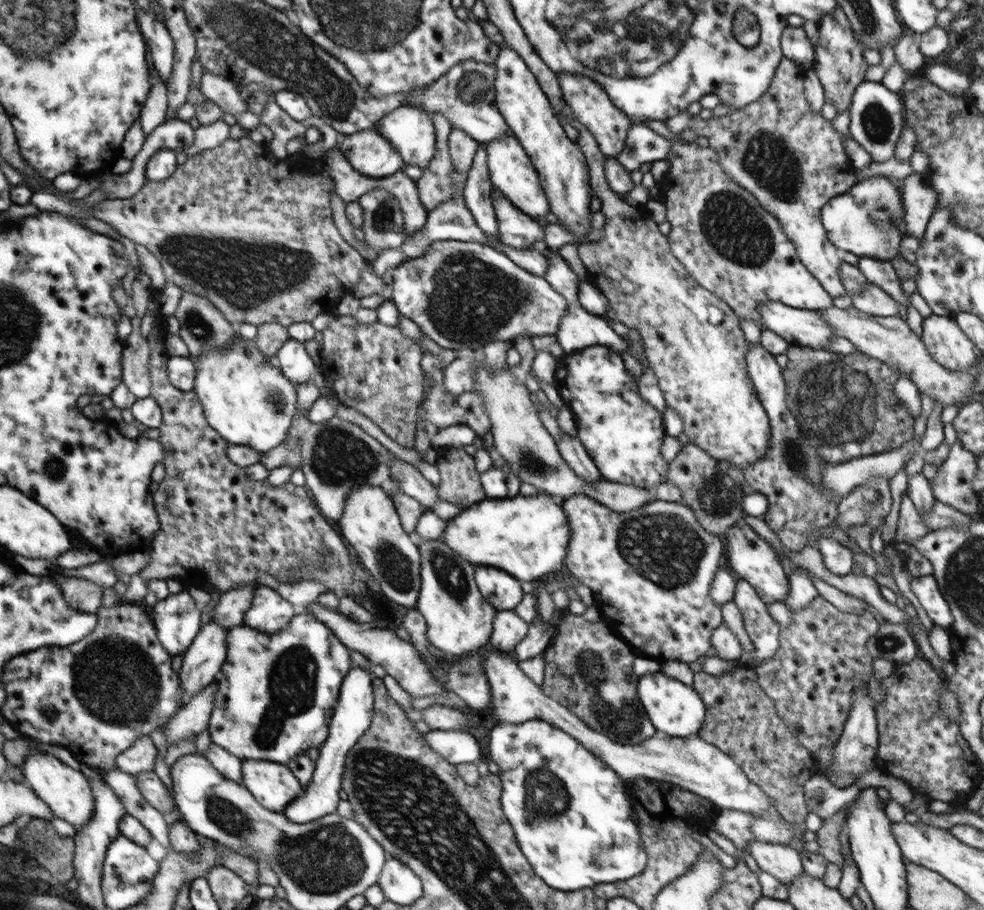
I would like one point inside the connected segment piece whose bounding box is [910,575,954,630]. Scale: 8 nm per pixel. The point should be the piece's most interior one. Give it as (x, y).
(925, 588)

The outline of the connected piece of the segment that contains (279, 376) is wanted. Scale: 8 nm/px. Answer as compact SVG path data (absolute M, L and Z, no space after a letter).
M238 334L230 344L209 350L194 358L197 374L193 392L204 406L204 414L209 426L220 433L229 445L244 445L258 450L260 454L270 452L285 442L292 427L292 418L297 412L297 390L283 372L275 367L267 356L256 347L254 340Z

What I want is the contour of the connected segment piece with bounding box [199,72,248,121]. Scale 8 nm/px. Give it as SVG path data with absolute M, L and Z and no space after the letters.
M204 72L199 83L200 92L208 102L217 104L227 115L234 120L241 112L248 111L246 102L239 95L236 84L218 74Z

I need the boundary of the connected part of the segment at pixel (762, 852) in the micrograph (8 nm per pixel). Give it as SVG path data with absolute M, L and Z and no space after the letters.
M756 840L749 844L749 852L760 869L780 881L783 887L802 875L801 854L790 845Z

